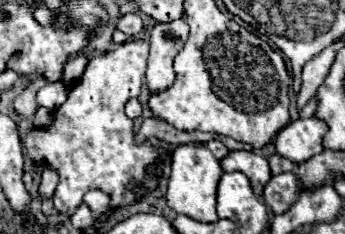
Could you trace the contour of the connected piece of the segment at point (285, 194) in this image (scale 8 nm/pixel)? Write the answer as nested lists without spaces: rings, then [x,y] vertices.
[[[294,173],[274,175],[262,193],[264,205],[276,215],[286,213],[296,203],[296,197],[298,197],[298,181]]]

